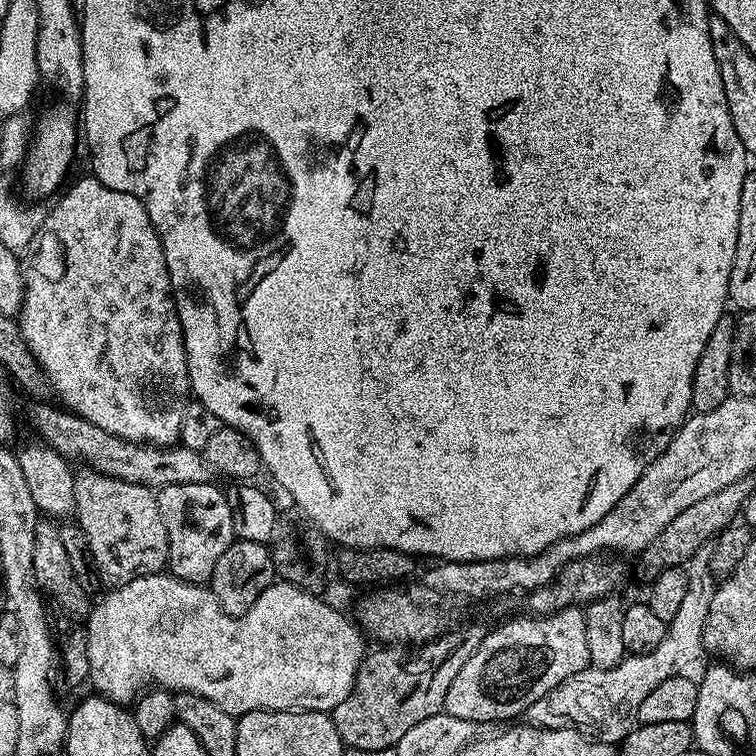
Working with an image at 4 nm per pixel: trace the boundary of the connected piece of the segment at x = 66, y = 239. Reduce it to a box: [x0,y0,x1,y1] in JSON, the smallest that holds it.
[18,174,190,446]

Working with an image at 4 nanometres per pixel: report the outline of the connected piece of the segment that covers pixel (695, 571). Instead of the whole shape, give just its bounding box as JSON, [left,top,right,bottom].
[527,555,718,745]

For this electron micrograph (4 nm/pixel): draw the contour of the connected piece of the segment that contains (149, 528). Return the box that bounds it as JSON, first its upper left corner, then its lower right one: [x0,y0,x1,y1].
[74,470,168,582]

